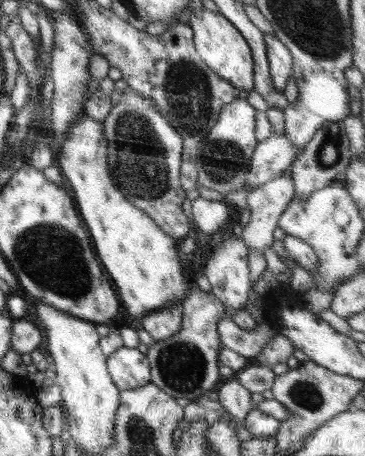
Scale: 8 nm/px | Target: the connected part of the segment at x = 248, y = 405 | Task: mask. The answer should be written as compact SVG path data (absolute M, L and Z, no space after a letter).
M233 379L227 384L217 387L217 396L223 408L232 416L229 424L235 430L245 424L245 416L254 406L249 390L245 390L236 379Z

